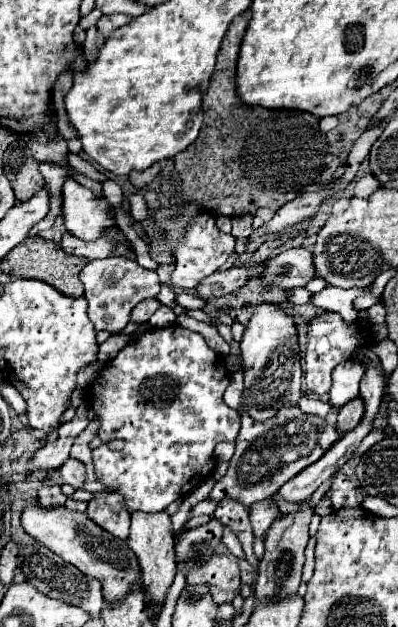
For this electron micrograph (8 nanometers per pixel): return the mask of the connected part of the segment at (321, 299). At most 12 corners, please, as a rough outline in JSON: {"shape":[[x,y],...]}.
{"shape":[[326,287],[312,303],[355,323],[352,301],[366,289]]}

